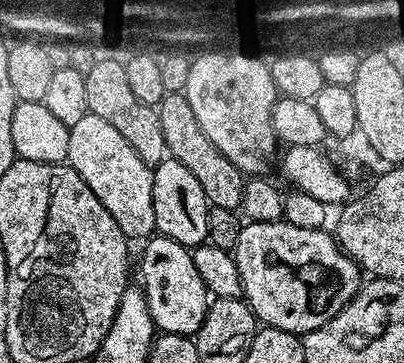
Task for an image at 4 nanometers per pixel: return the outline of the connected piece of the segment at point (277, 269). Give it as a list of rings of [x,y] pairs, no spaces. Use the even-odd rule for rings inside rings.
[[[285,220],[277,222],[247,221],[241,227],[239,240],[232,251],[244,291],[245,301],[259,323],[283,330],[289,334],[305,336],[316,328],[328,324],[359,297],[363,271],[357,262],[339,245],[339,240],[329,229],[300,228]]]

